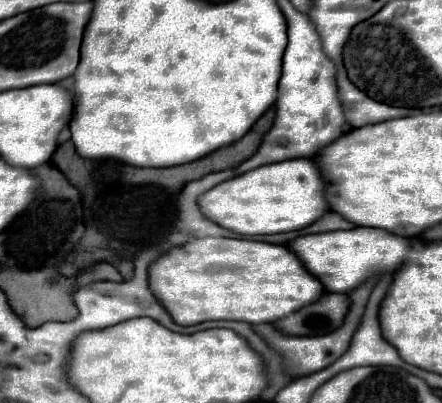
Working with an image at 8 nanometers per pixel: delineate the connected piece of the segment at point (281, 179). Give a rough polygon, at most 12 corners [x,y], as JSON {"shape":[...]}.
{"shape":[[314,158],[204,192],[204,216],[242,236],[294,232],[330,210]]}

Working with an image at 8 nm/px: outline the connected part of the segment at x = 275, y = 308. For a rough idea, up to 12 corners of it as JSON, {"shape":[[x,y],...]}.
{"shape":[[196,238],[150,266],[180,326],[274,322],[326,292],[288,246]]}

